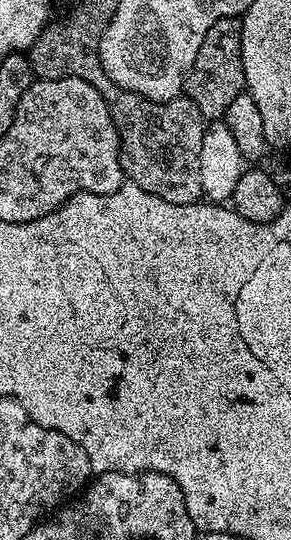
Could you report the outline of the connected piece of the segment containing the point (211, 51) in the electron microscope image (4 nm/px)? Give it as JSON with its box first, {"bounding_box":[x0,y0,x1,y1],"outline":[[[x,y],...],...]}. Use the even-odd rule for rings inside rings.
{"bounding_box":[183,17,245,120],"outline":[[[235,17],[222,18],[210,25],[209,34],[198,49],[197,58],[188,72],[188,77],[184,79],[183,93],[191,102],[198,104],[205,120],[223,119],[234,96],[245,93],[240,23],[241,19]]]}

